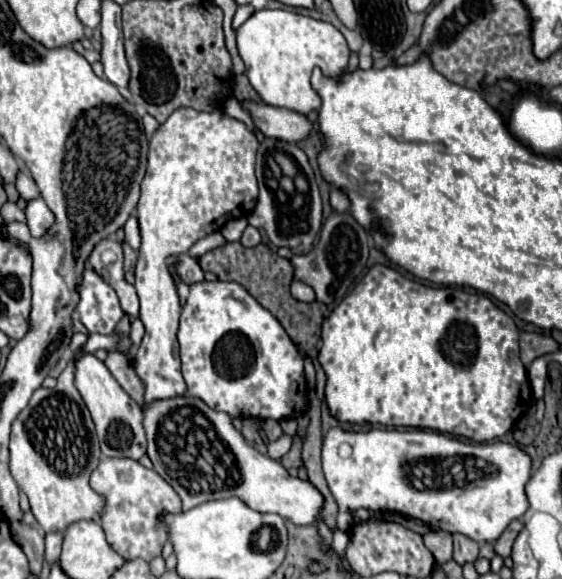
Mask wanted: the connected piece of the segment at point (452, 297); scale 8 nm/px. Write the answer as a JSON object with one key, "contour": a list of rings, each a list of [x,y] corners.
{"contour":[[[373,265],[365,275],[365,281],[359,283],[321,323],[321,339],[323,345],[319,349],[319,363],[327,375],[325,385],[325,401],[329,413],[341,423],[373,423],[385,427],[419,427],[419,429],[435,429],[441,433],[451,433],[459,437],[467,437],[473,441],[491,441],[495,437],[505,435],[532,407],[532,393],[527,381],[527,369],[519,359],[519,333],[513,319],[501,311],[489,297],[477,293],[465,293],[459,289],[435,289],[423,283],[415,283],[405,279],[399,271]]]}

